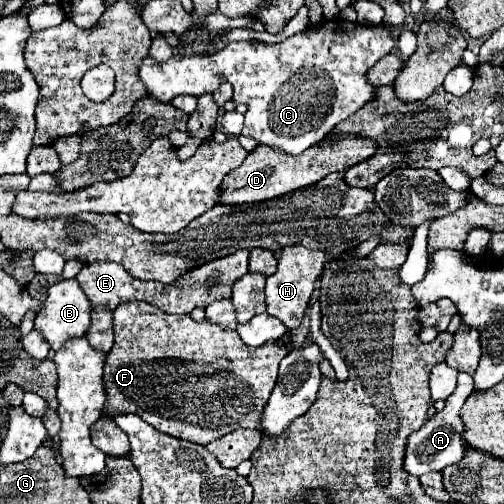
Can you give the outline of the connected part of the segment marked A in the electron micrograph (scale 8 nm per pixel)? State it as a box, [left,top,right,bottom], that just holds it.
[404,373,474,477]

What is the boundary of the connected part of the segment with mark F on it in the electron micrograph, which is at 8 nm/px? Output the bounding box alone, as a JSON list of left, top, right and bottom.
[102,301,288,445]

